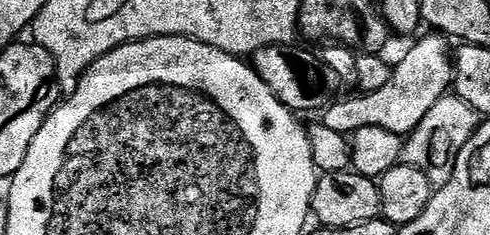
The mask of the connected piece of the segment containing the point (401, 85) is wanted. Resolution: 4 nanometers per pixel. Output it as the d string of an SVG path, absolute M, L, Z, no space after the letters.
M429 32L429 35L417 41L402 58L399 64L392 67L391 76L385 86L380 90L371 93L355 94L353 98L345 100L338 99L329 104L321 116L321 122L329 128L346 136L352 136L359 129L368 126L378 126L382 129L389 130L390 133L397 133L402 136L414 133L430 117L431 110L437 102L445 96L454 83L454 61L451 49L449 50L448 39L441 33Z

